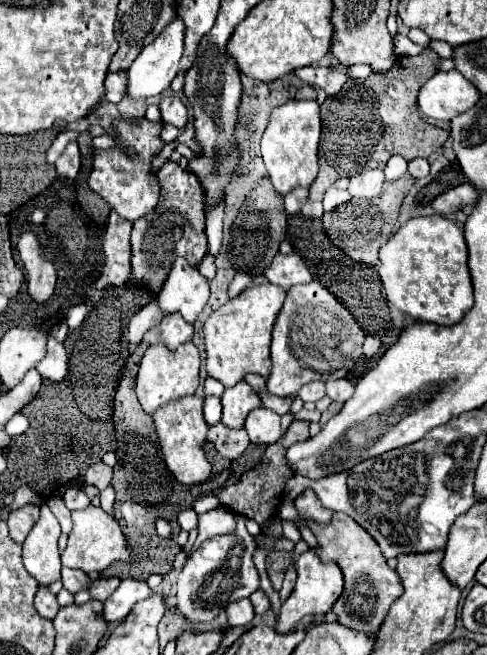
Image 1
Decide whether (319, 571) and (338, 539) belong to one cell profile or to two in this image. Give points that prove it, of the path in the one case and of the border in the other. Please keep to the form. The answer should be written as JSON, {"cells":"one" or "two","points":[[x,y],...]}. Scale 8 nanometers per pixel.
{"cells":"two","points":[[317,549],[318,556],[323,561],[336,561],[336,564],[340,565],[343,572],[343,592],[332,606],[332,609]]}

